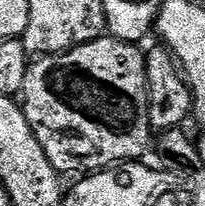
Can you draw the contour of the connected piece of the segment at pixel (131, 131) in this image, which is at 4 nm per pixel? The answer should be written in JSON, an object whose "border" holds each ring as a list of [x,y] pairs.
{"border":[[[103,34],[87,44],[77,44],[66,52],[42,54],[31,63],[20,93],[22,113],[28,118],[28,126],[36,134],[48,162],[60,174],[78,172],[89,174],[103,168],[112,168],[127,162],[138,162],[152,148],[152,129],[146,89],[146,57],[138,44],[116,40]]]}

